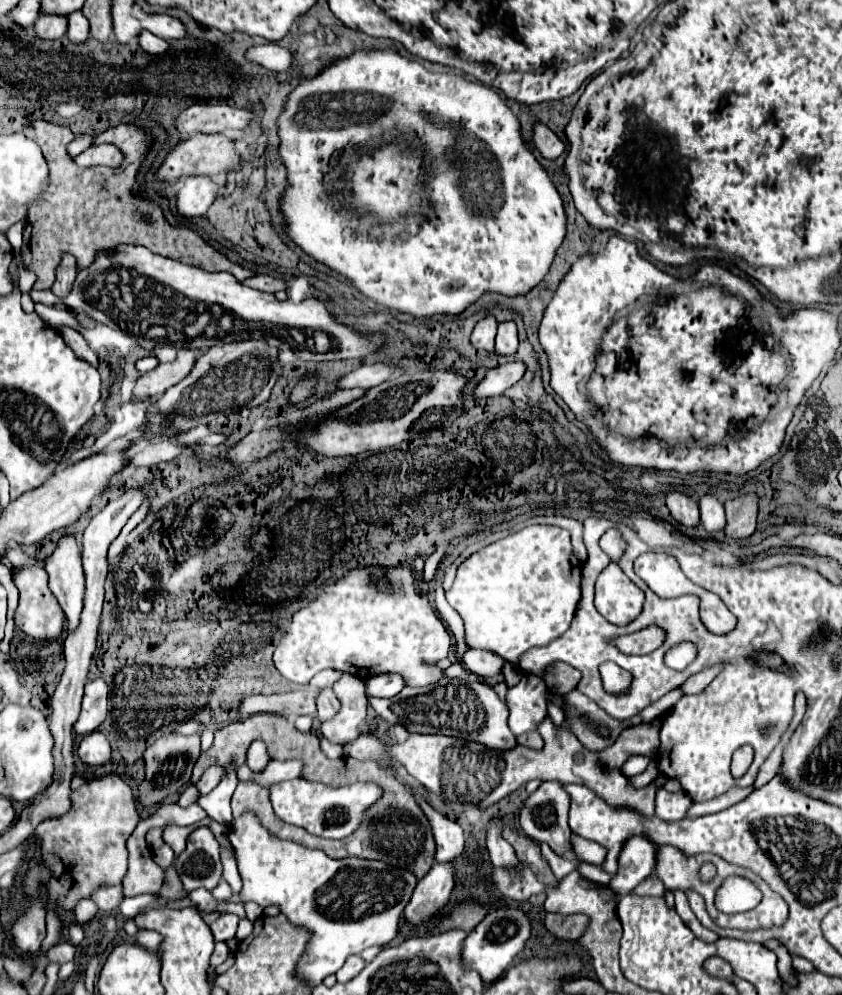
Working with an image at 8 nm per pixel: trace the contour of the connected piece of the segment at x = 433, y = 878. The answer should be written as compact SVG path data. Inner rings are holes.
M451 862L435 864L425 878L417 882L411 902L405 908L405 918L409 924L419 926L439 912L449 900L451 888L455 886L455 866Z

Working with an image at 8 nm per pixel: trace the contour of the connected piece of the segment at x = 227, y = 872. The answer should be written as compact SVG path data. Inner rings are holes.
M225 844L221 846L221 864L223 864L223 878L229 882L229 886L233 888L233 892L239 892L241 884L239 884L237 864L235 864L235 858L233 858L231 850Z

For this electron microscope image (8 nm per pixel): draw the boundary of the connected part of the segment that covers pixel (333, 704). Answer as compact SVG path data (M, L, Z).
M323 688L317 696L317 718L321 722L329 720L331 716L335 716L335 712L339 710L339 700L335 698L331 688Z

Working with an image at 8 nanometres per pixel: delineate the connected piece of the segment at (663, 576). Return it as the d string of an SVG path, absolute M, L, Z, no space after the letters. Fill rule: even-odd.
M647 552L635 560L635 574L661 598L693 594L695 584L685 578L679 562L665 552Z

